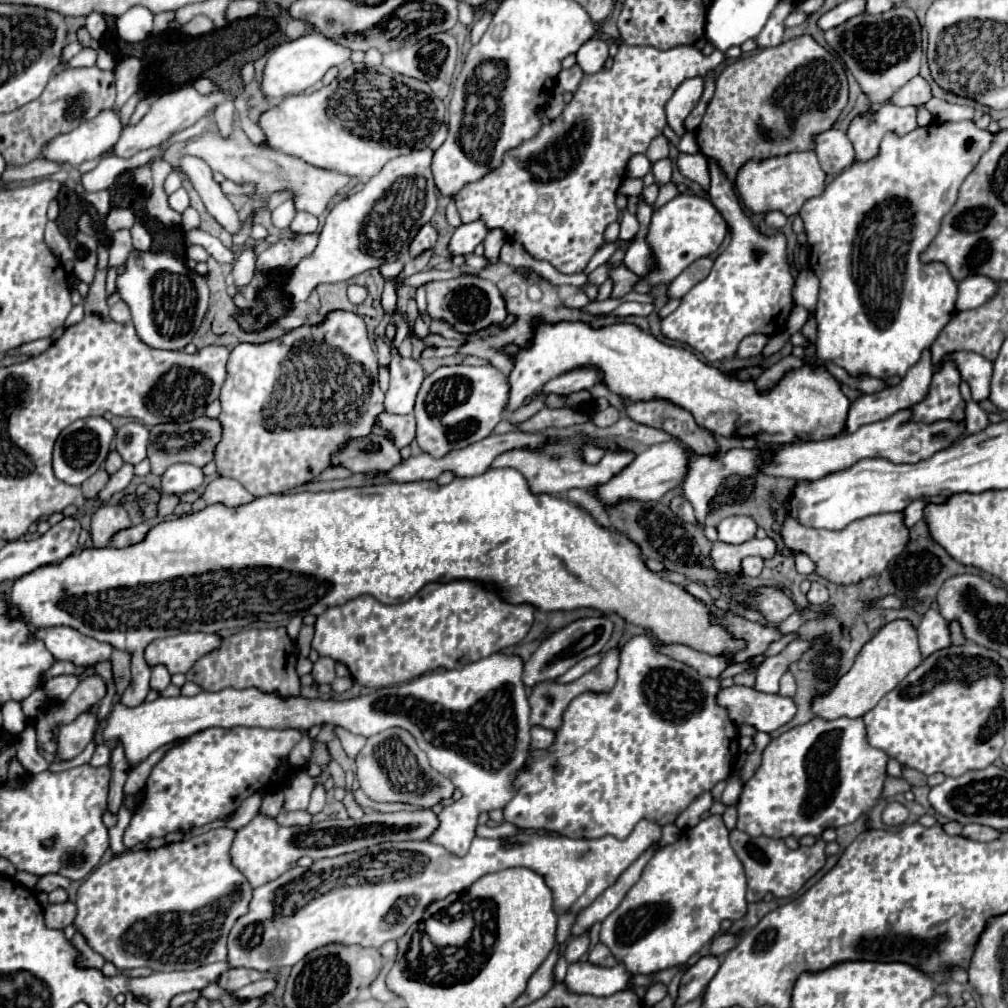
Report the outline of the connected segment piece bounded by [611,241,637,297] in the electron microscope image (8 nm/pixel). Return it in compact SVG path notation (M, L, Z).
M629 241L619 243L619 245L617 245L615 255L611 257L611 263L613 263L611 279L615 281L615 287L613 287L613 297L623 297L625 293L633 291L633 285L637 283L637 275L633 275L631 271L627 271L627 269L623 267L623 255L625 255L627 245L629 245Z

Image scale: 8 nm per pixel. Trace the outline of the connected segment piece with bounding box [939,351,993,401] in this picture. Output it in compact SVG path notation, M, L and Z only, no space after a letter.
M955 351L945 355L939 365L947 361L953 361L957 365L961 379L971 387L973 401L983 401L989 397L989 381L993 371L993 363L989 359L973 351Z

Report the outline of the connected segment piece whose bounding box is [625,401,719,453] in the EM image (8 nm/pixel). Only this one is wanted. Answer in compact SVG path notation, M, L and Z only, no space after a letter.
M639 401L639 403L629 403L627 405L627 415L643 425L663 429L675 437L679 437L691 451L697 453L715 453L719 447L713 439L713 435L707 429L701 429L689 411L675 407L667 401Z

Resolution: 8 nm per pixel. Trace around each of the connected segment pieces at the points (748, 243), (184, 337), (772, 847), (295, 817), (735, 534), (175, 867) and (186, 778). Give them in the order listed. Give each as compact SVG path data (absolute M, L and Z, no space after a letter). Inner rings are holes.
M709 161L709 173L709 195L717 211L731 227L731 243L715 259L711 273L681 299L677 311L661 321L661 331L669 339L691 345L709 363L713 363L733 359L739 341L751 333L775 335L783 331L785 319L793 307L793 275L787 263L785 237L767 237L755 231L749 217L743 213L729 177L725 177L725 173L721 173L713 161Z
M133 249L125 259L125 271L117 277L117 293L129 305L139 337L155 349L183 349L191 343L207 311L209 287L203 275L189 269L169 251Z
M731 831L731 845L743 863L745 877L749 881L747 901L761 901L765 893L773 893L775 897L795 895L823 865L825 865L825 841L817 839L811 847L789 849L783 839L773 837L749 837L741 831Z
M281 811L275 819L279 825L309 825L309 823L313 823L313 815L307 811Z
M743 515L727 517L717 525L719 541L731 543L731 545L739 545L753 539L755 531L757 531L757 523L751 517L743 517Z
M221 827L221 829L213 829L209 833L197 835L197 837L189 837L185 841L179 843L169 843L163 845L159 849L139 849L133 853L125 853L121 857L113 857L109 863L97 867L87 881L83 881L83 885L77 891L77 907L79 907L79 915L75 917L75 929L87 939L87 945L99 953L105 961L113 963L119 971L121 969L131 969L131 967L151 967L153 971L183 971L183 969L197 969L201 965L209 965L209 963L217 963L217 961L225 961L227 959L227 935L233 927L233 923L237 921L237 917L241 917L243 913L247 913L247 905L251 901L251 885L249 881L231 865L231 857L229 857L229 847L231 841L235 837L235 831L229 827Z
M231 727L205 729L191 735L183 745L171 749L151 771L145 785L141 807L133 813L125 829L125 847L137 847L151 837L165 837L171 831L189 831L213 819L229 819L241 801L255 791L273 791L271 773L279 761L287 763L287 755L299 743L297 729L261 729Z

